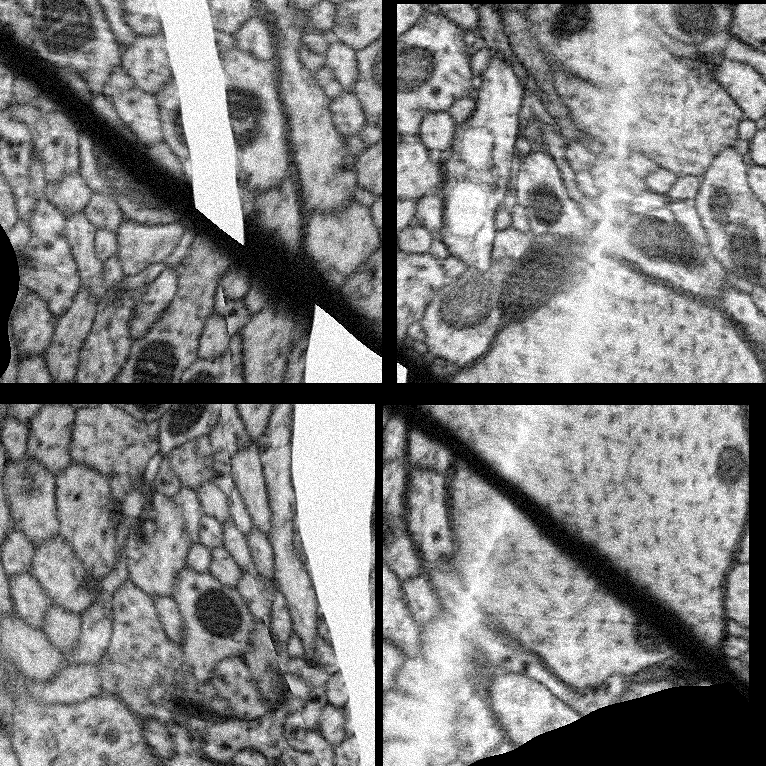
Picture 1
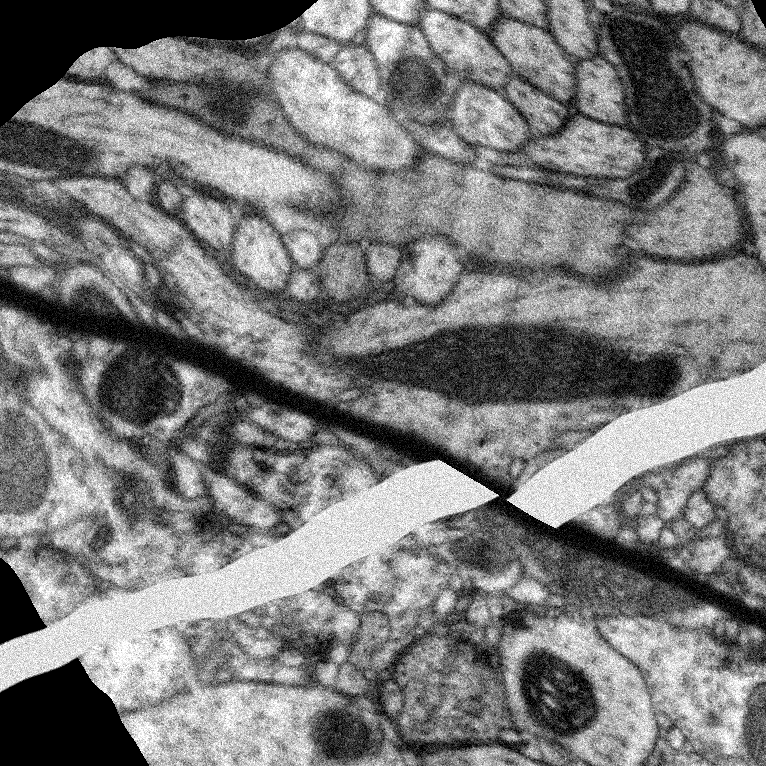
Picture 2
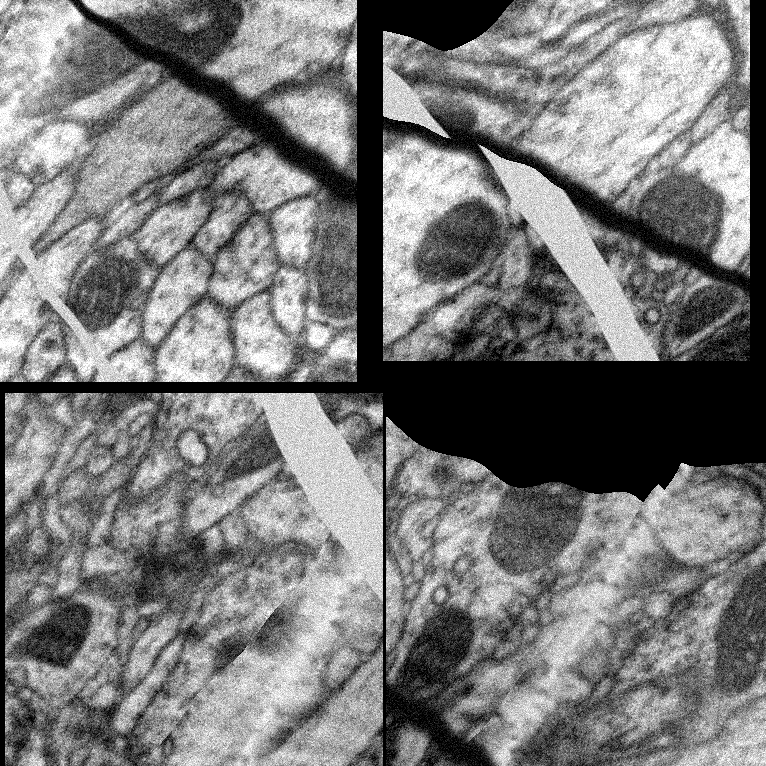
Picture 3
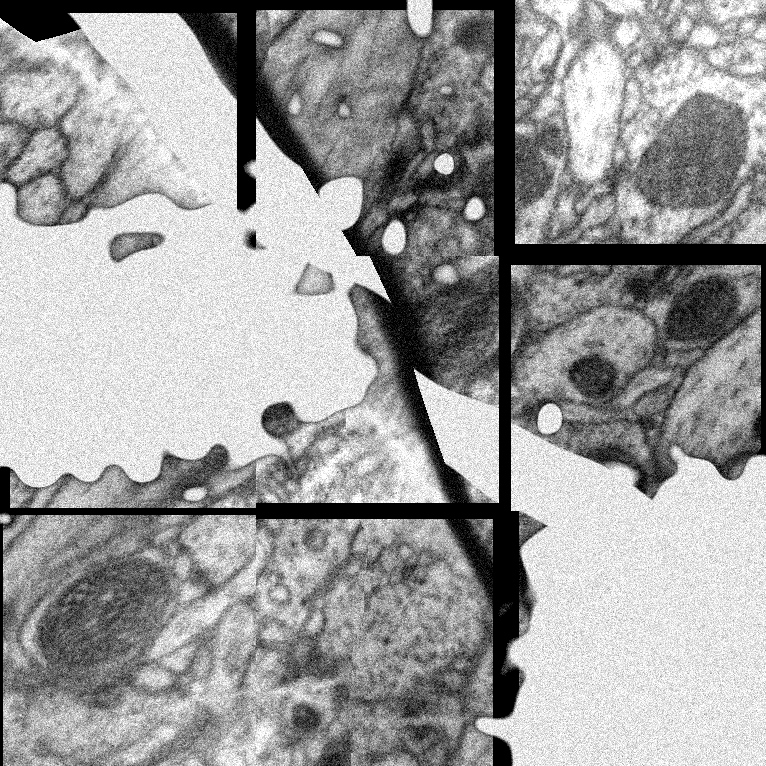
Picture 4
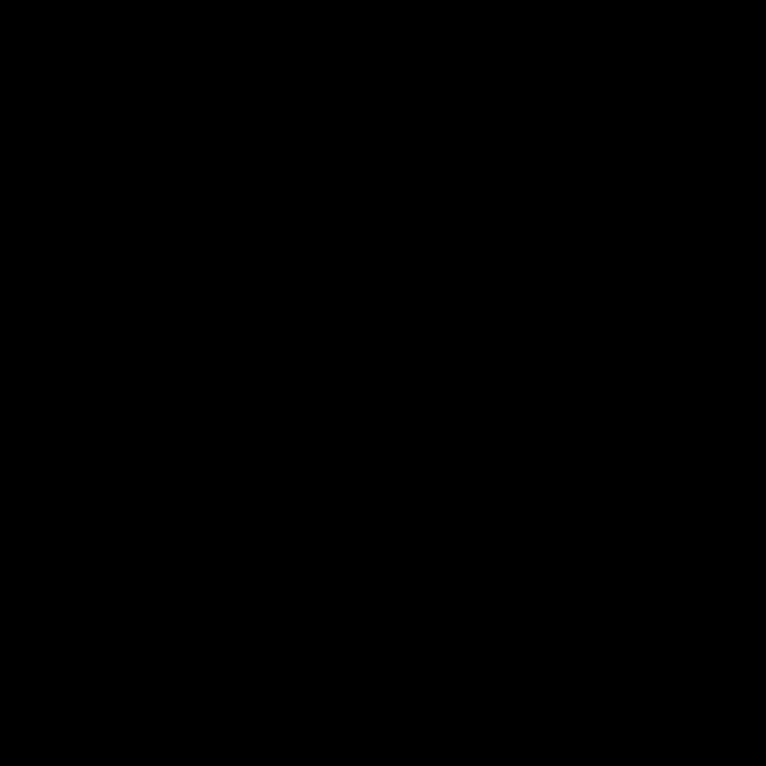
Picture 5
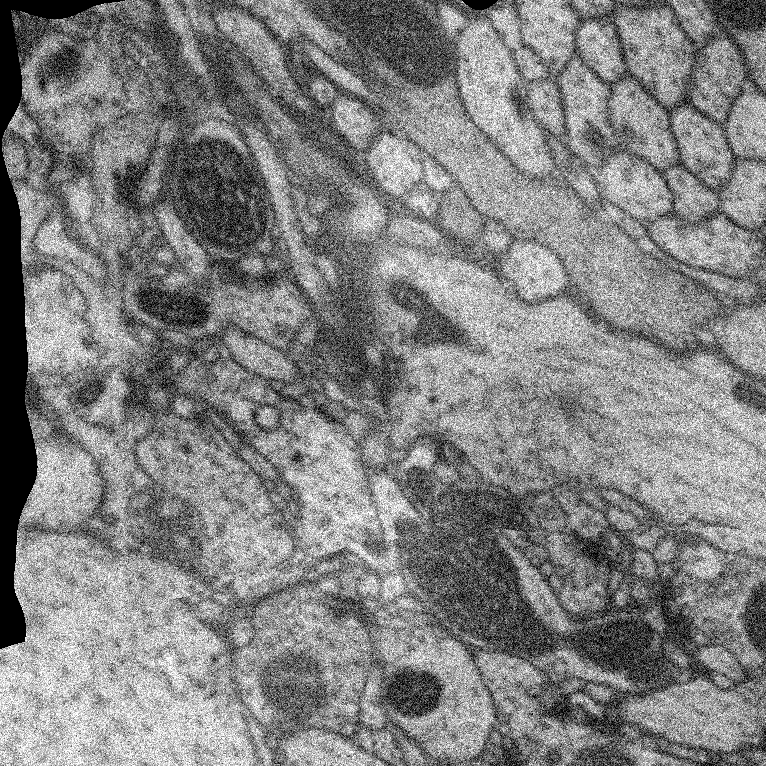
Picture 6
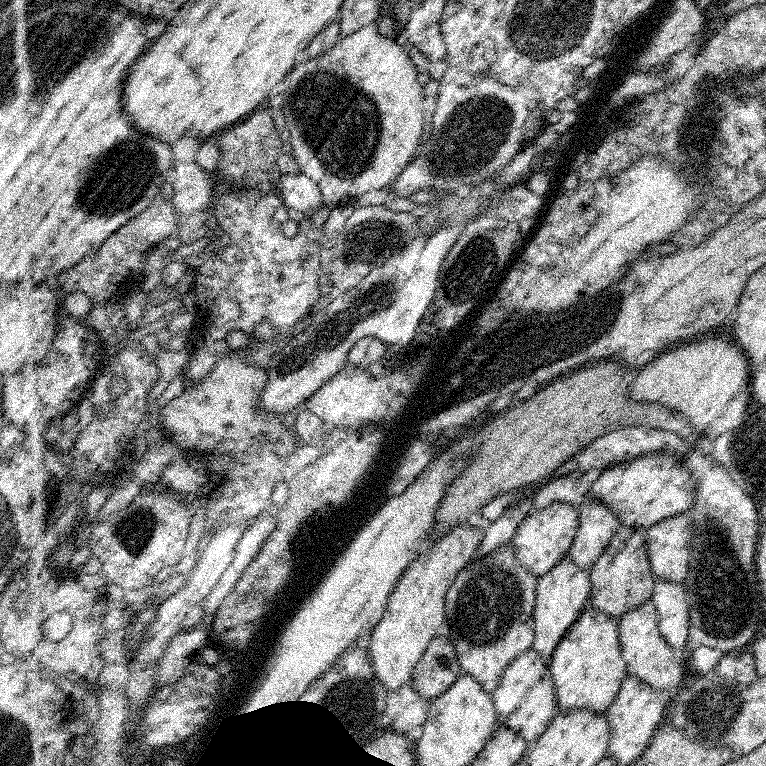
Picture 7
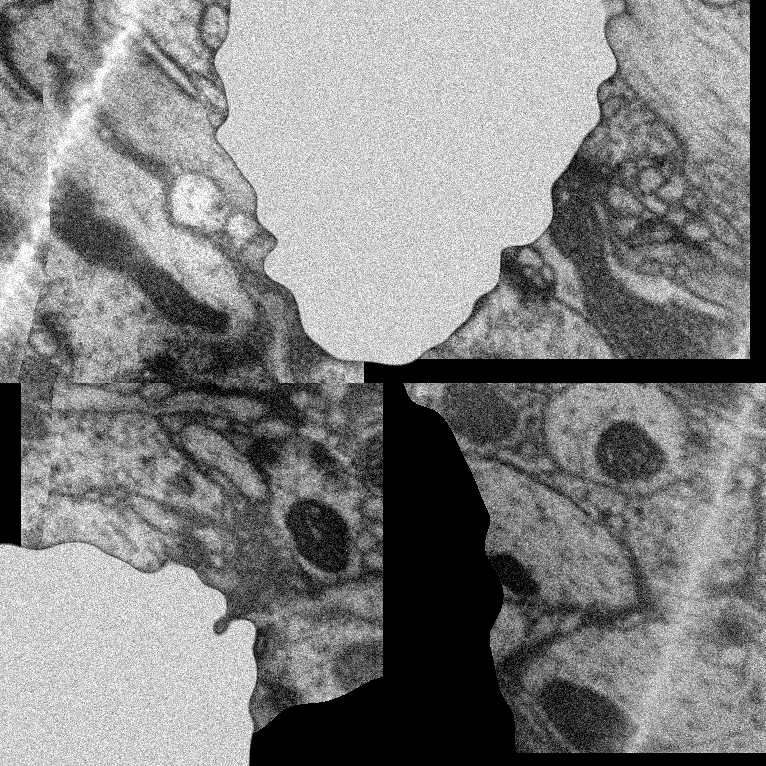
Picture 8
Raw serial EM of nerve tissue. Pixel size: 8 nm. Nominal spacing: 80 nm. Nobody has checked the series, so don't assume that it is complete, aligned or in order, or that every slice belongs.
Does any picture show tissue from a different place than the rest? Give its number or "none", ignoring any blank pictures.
1

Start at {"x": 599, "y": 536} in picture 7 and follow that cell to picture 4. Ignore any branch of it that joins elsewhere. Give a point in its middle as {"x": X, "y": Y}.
{"x": 45, "y": 149}

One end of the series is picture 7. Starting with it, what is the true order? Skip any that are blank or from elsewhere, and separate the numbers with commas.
7, 3, 2, 8, 6, 4

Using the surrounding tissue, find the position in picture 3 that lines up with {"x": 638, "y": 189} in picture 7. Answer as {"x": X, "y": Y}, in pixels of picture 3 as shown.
{"x": 676, "y": 682}

